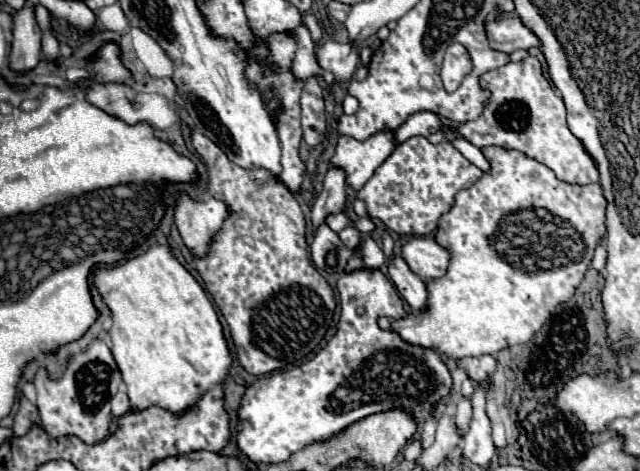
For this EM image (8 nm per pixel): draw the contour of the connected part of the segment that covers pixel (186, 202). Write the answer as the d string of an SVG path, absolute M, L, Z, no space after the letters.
M180 192L174 206L174 220L184 244L194 256L204 256L214 232L228 216L228 206L216 198L196 200Z

